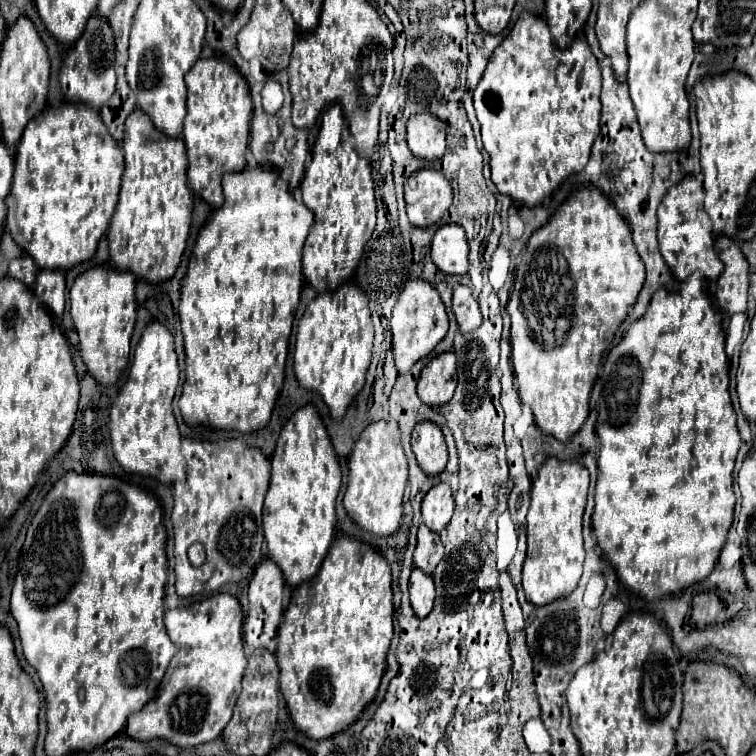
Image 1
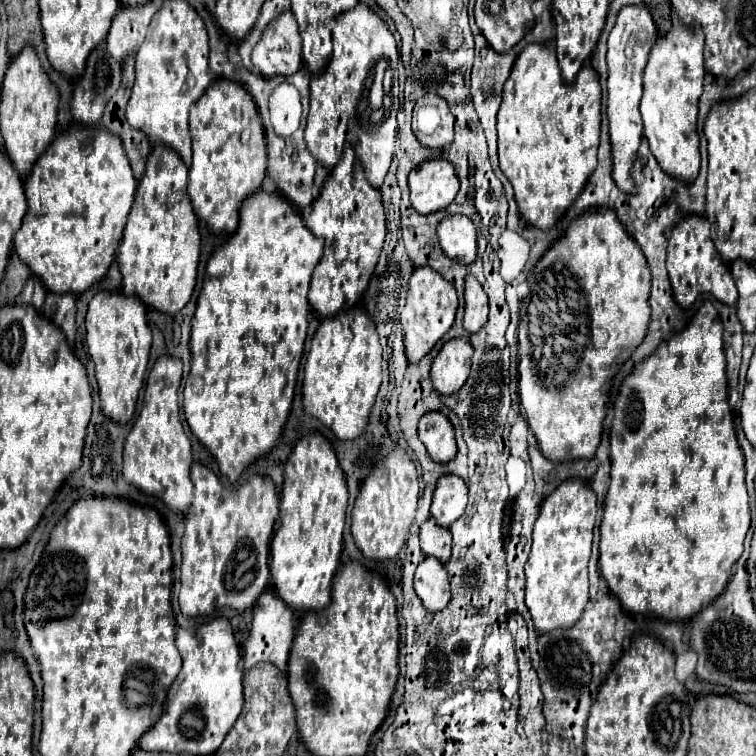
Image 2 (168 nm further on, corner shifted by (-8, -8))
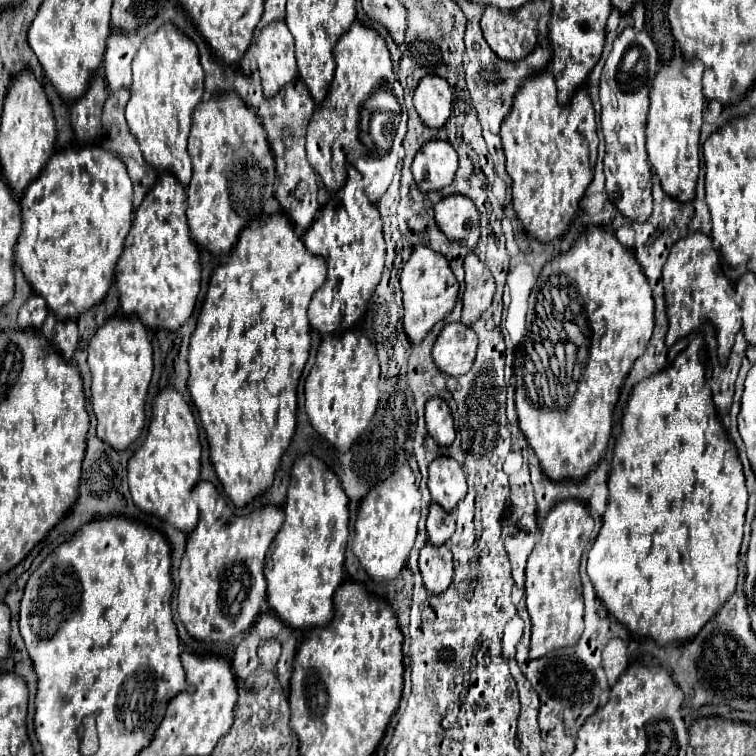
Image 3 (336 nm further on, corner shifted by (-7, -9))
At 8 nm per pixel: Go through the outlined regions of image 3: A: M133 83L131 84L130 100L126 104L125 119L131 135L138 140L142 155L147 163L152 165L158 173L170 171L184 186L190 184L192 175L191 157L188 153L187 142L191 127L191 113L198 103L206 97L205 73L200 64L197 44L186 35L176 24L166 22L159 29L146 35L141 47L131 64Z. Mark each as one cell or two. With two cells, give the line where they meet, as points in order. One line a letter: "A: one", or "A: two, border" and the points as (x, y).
A: one

